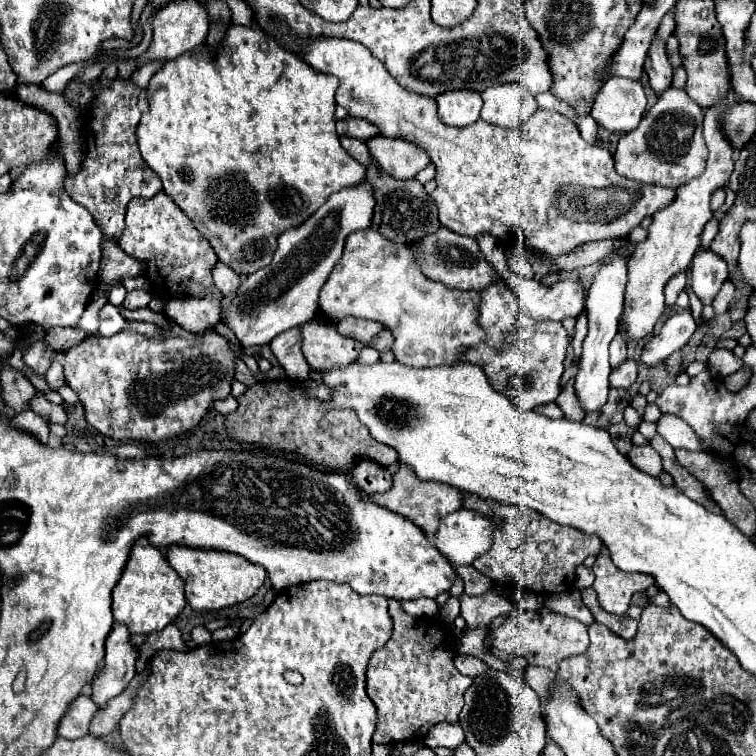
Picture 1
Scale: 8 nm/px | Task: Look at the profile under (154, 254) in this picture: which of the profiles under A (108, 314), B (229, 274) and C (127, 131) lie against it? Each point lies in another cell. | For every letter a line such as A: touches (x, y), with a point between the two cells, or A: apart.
A: apart
B: touches (210, 273)
C: touches (126, 206)

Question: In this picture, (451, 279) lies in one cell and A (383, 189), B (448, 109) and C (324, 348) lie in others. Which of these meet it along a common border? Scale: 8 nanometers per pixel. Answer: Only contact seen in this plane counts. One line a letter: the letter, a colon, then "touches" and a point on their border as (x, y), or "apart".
A: touches (430, 233)
B: apart
C: apart

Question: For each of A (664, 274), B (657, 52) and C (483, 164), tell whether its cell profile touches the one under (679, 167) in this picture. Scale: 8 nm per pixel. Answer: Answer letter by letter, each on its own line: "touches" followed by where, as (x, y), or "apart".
A: touches (706, 149)
B: touches (664, 91)
C: touches (635, 179)

